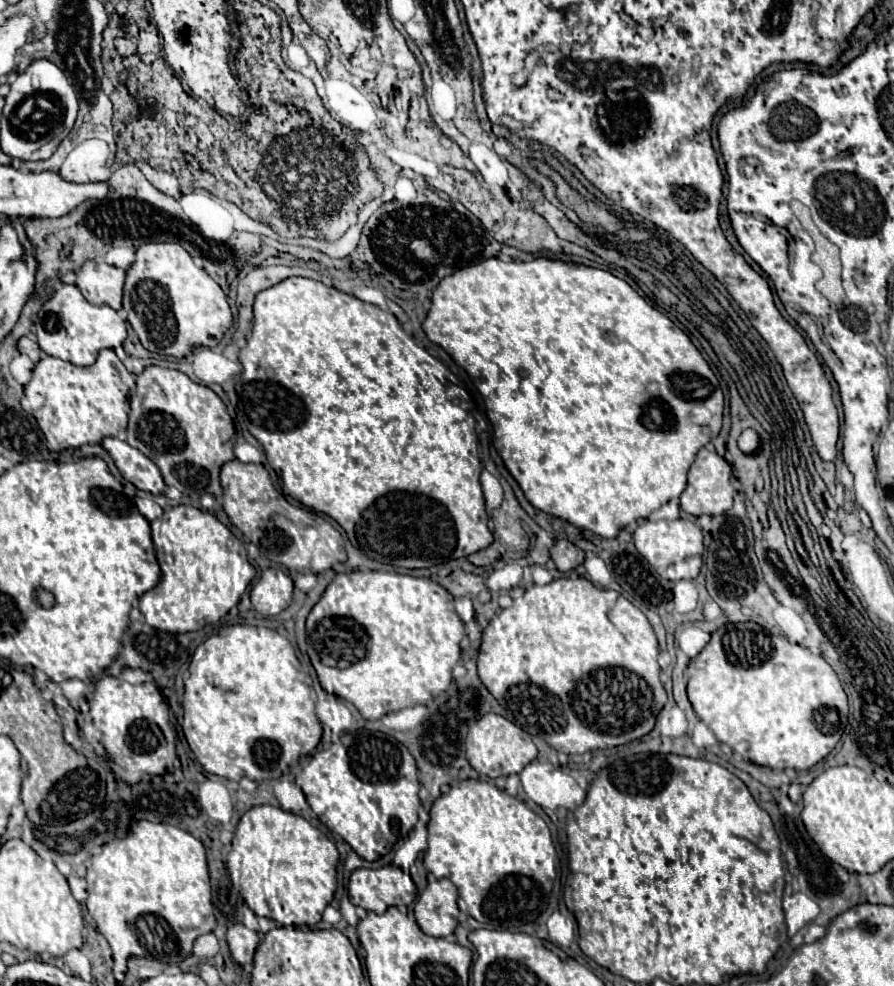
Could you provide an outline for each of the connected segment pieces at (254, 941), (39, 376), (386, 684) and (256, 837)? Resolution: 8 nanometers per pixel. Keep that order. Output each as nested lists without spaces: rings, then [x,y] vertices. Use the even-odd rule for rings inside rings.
[[[233,925],[227,931],[227,943],[231,949],[231,957],[241,967],[253,965],[253,955],[255,955],[259,941],[261,941],[261,937],[255,931],[247,929],[245,925]]]
[[[103,349],[97,355],[97,361],[89,367],[77,367],[59,357],[43,355],[33,369],[31,381],[25,385],[25,395],[21,399],[21,405],[37,419],[37,425],[41,427],[47,439],[47,449],[63,451],[69,447],[81,447],[85,443],[97,445],[101,443],[103,437],[123,437],[129,419],[129,389],[131,388],[136,388],[136,375],[125,369],[125,365],[119,361],[113,349]]]
[[[387,571],[339,573],[327,585],[307,617],[307,653],[321,687],[357,707],[363,719],[381,719],[389,711],[425,705],[451,685],[451,671],[461,657],[465,625],[459,619],[453,597],[439,583]]]
[[[257,805],[251,807],[235,829],[235,837],[231,841],[231,851],[227,855],[227,869],[233,881],[233,887],[241,893],[249,909],[259,915],[273,919],[281,925],[315,925],[321,921],[323,909],[331,903],[335,887],[337,887],[337,863],[339,853],[335,845],[309,821],[281,807],[273,805]]]

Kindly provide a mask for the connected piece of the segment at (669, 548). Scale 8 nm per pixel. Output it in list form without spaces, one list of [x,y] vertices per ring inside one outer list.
[[[675,519],[675,521],[641,521],[633,533],[633,543],[637,551],[657,569],[657,573],[665,579],[679,581],[679,579],[695,579],[701,563],[703,563],[703,535],[701,529],[687,521],[687,519]]]

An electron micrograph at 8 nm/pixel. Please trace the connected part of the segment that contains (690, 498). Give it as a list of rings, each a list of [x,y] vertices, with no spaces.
[[[703,447],[697,453],[697,457],[695,457],[691,469],[689,469],[689,483],[687,483],[685,491],[681,493],[683,511],[689,513],[689,515],[695,515],[695,517],[699,517],[703,513],[721,515],[727,509],[731,509],[733,493],[735,493],[735,487],[733,487],[733,469],[731,469],[731,465],[723,457],[719,457],[715,449]]]

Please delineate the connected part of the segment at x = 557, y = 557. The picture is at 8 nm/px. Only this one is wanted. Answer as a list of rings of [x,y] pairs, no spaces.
[[[559,539],[555,541],[553,549],[551,549],[551,559],[555,561],[559,571],[571,571],[575,567],[579,567],[585,561],[585,551],[579,549],[577,545],[573,545],[571,541]]]

